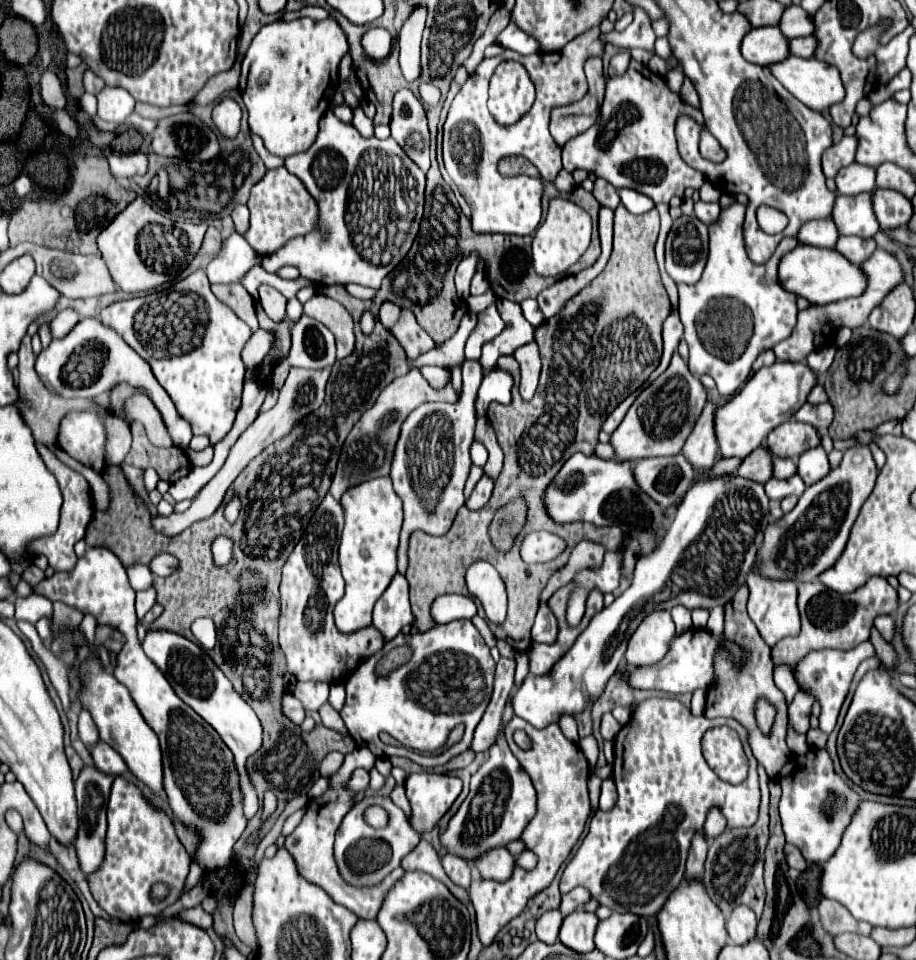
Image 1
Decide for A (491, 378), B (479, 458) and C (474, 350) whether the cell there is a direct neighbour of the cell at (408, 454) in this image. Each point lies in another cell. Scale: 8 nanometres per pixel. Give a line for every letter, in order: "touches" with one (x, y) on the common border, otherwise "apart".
A: touches (476, 394)
B: touches (469, 452)
C: touches (472, 359)

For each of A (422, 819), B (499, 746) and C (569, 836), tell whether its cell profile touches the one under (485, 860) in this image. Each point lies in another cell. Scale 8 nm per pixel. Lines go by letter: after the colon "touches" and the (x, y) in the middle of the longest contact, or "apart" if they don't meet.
A: apart
B: touches (486, 851)
C: touches (496, 880)

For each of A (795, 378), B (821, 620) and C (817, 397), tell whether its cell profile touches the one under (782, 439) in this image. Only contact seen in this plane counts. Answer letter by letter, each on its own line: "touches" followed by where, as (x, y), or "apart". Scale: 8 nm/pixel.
A: touches (774, 428)
B: apart
C: apart

